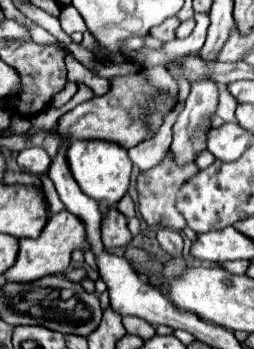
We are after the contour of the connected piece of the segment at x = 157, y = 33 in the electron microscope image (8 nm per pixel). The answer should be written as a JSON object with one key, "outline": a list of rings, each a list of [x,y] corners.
{"outline":[[[168,18],[168,20],[166,20],[166,22],[162,22],[160,26],[154,26],[154,28],[150,30],[150,34],[152,34],[154,38],[158,38],[160,42],[174,40],[174,30],[178,28],[178,24],[180,24],[180,20],[178,20],[178,18]]]}

